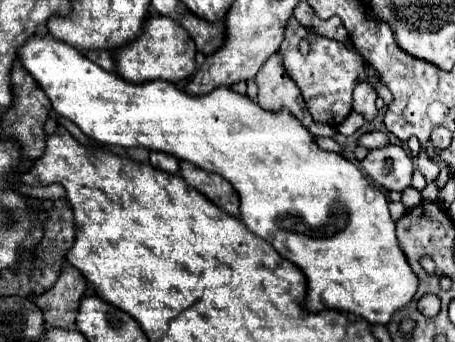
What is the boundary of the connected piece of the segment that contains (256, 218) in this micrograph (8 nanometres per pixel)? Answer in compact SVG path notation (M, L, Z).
M33 36L33 40L27 40L27 44L19 48L19 60L49 96L53 110L75 122L81 132L95 142L165 152L229 180L241 200L243 224L259 238L265 238L273 248L279 248L283 258L291 260L305 272L309 284L307 310L335 308L341 312L353 312L371 324L385 326L397 310L413 300L419 288L419 278L415 278L415 272L411 272L411 266L407 264L407 256L403 256L403 250L399 248L395 222L389 216L385 194L361 176L361 170L341 154L321 150L307 128L303 128L287 110L263 110L259 104L231 88L215 88L205 96L189 96L175 84L163 80L131 84L117 74L99 68L73 46L59 42L53 36Z

